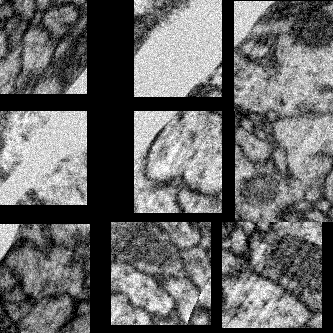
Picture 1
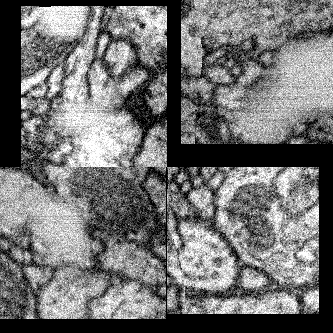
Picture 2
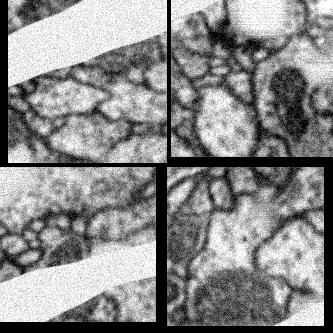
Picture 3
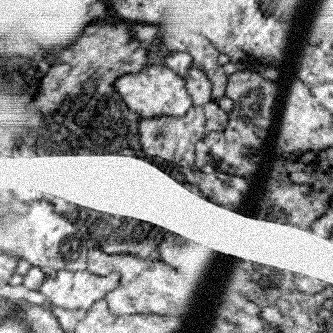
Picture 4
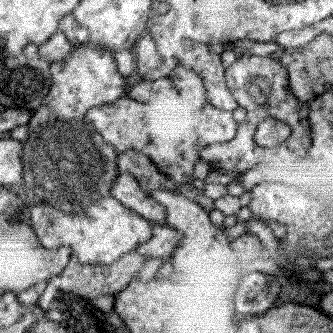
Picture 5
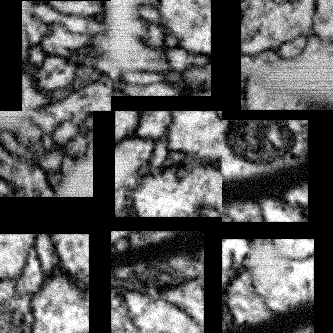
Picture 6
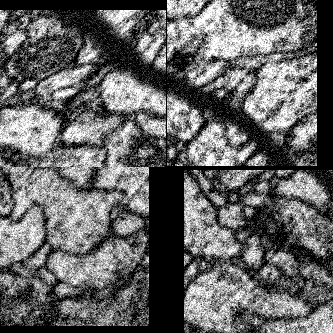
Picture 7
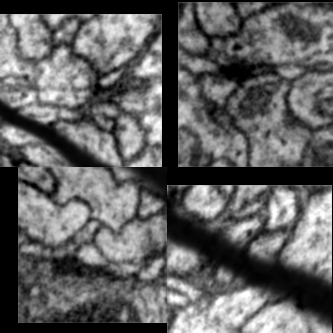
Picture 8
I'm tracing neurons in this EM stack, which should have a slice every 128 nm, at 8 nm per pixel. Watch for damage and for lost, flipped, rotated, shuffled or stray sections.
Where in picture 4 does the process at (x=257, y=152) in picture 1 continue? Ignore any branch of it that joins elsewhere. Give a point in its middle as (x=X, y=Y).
(x=199, y=87)

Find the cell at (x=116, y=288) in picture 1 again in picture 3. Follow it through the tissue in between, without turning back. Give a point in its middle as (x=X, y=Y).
(x=133, y=102)

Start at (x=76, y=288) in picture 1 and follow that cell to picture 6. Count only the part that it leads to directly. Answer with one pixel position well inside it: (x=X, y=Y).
(x=263, y=26)

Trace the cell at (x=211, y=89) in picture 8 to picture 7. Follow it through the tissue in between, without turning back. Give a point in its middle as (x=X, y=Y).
(x=198, y=74)

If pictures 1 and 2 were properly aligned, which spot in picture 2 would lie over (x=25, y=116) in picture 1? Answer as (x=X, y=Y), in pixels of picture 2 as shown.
(x=104, y=145)

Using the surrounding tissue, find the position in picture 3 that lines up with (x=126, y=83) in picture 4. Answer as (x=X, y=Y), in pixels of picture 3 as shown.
(x=262, y=247)

